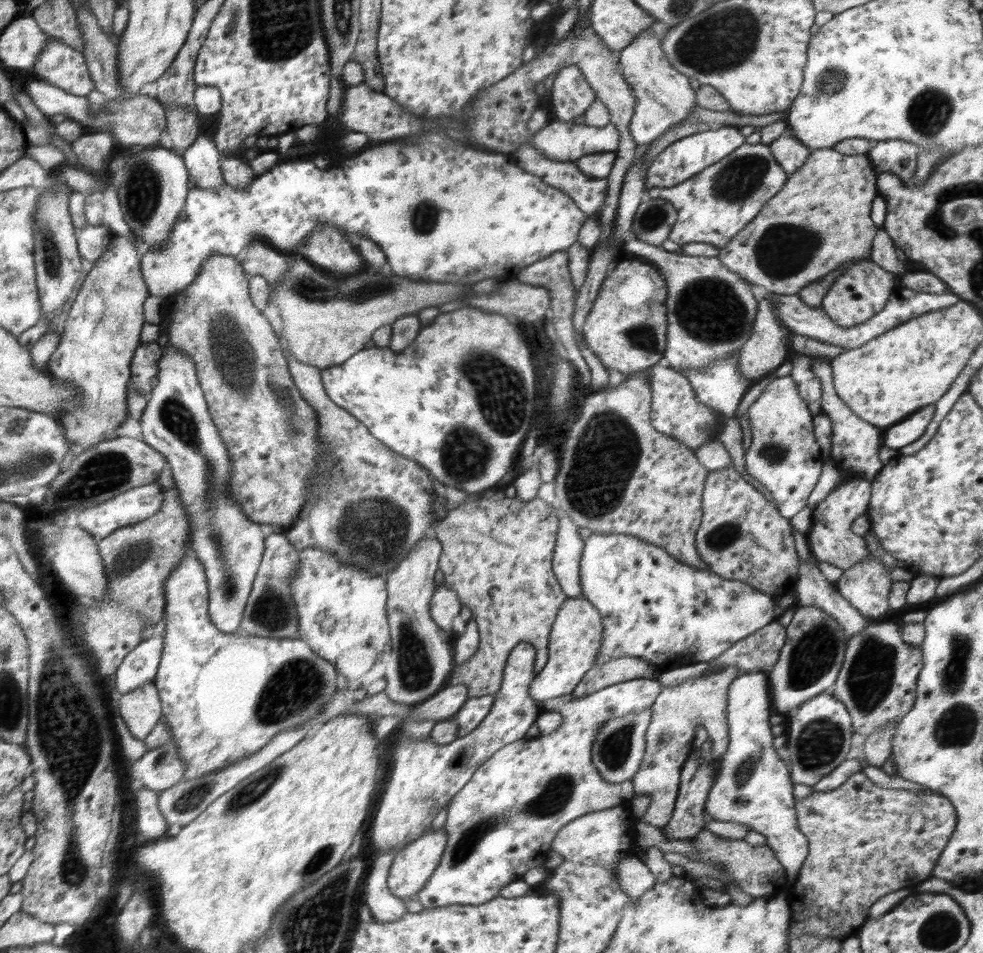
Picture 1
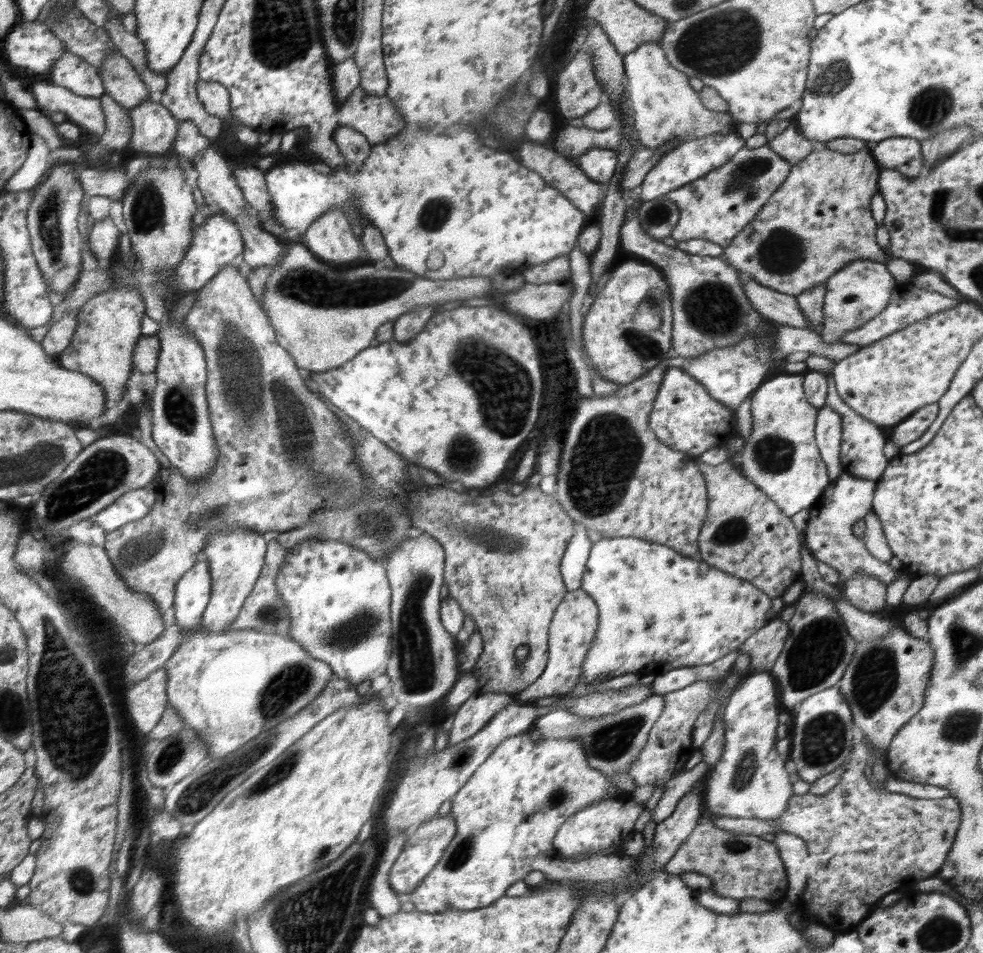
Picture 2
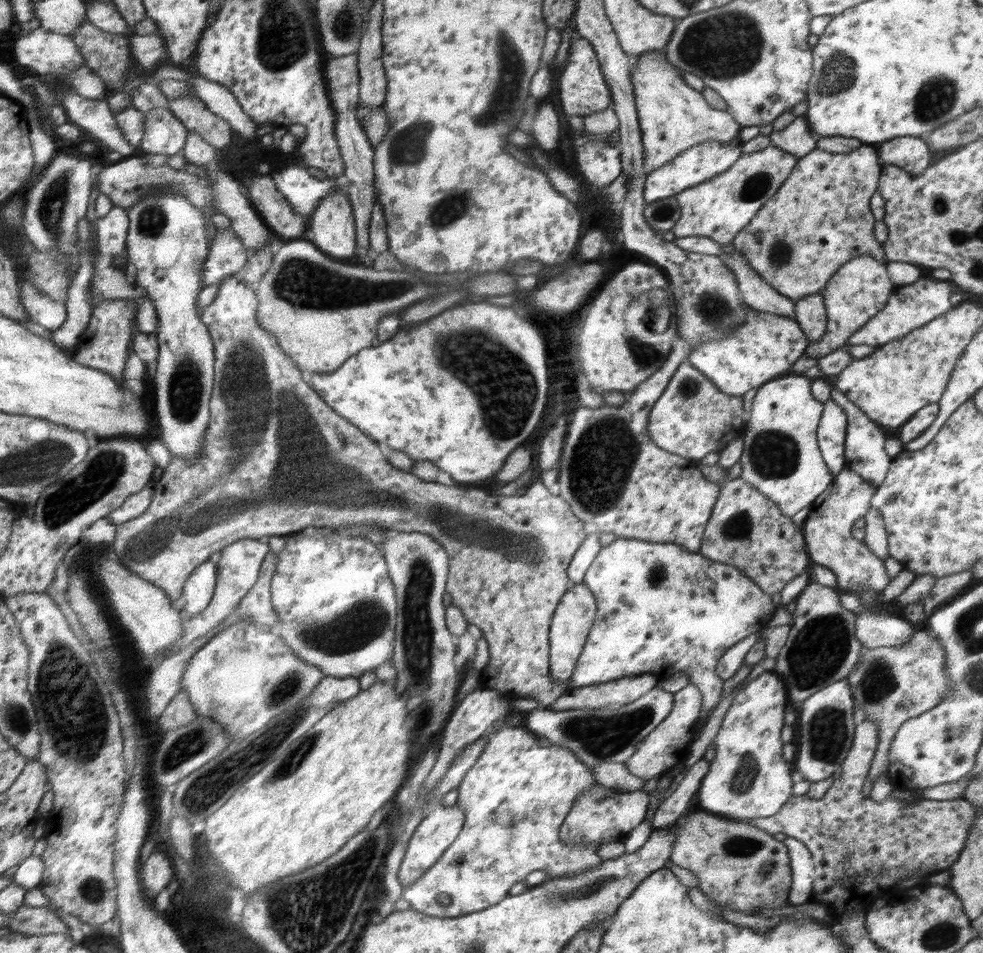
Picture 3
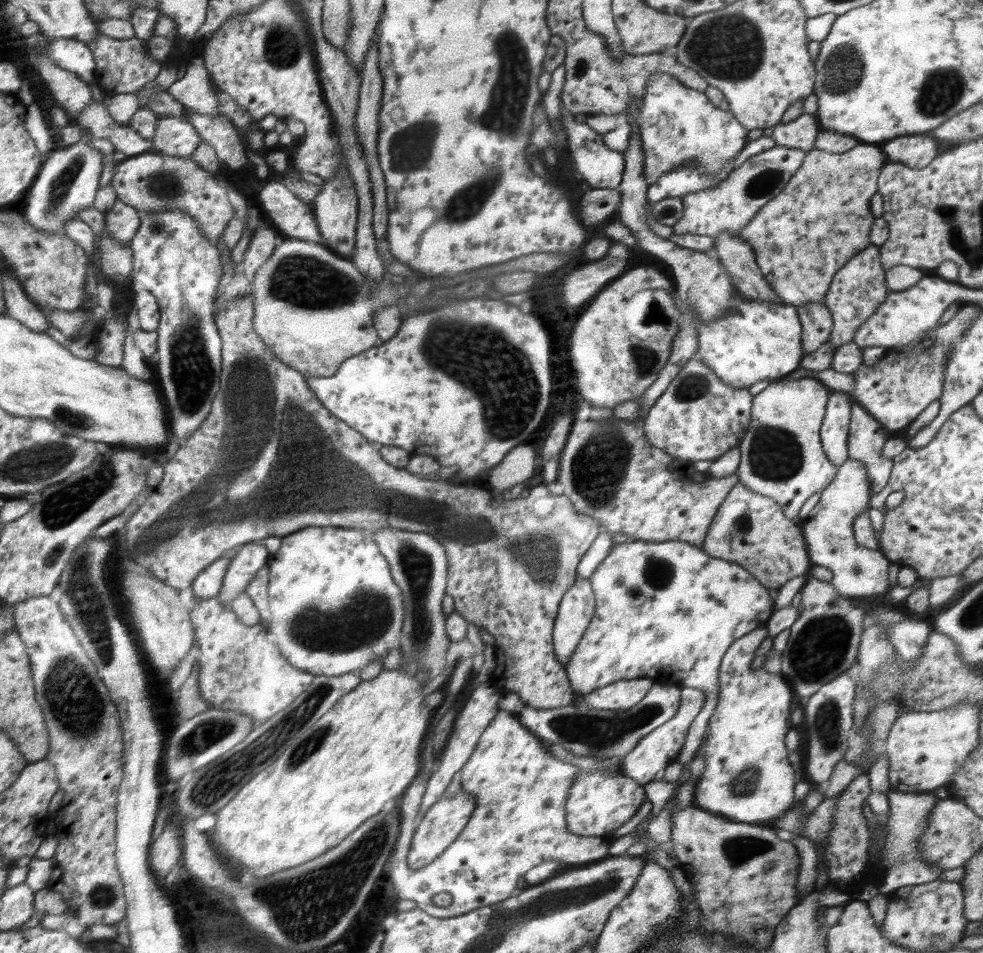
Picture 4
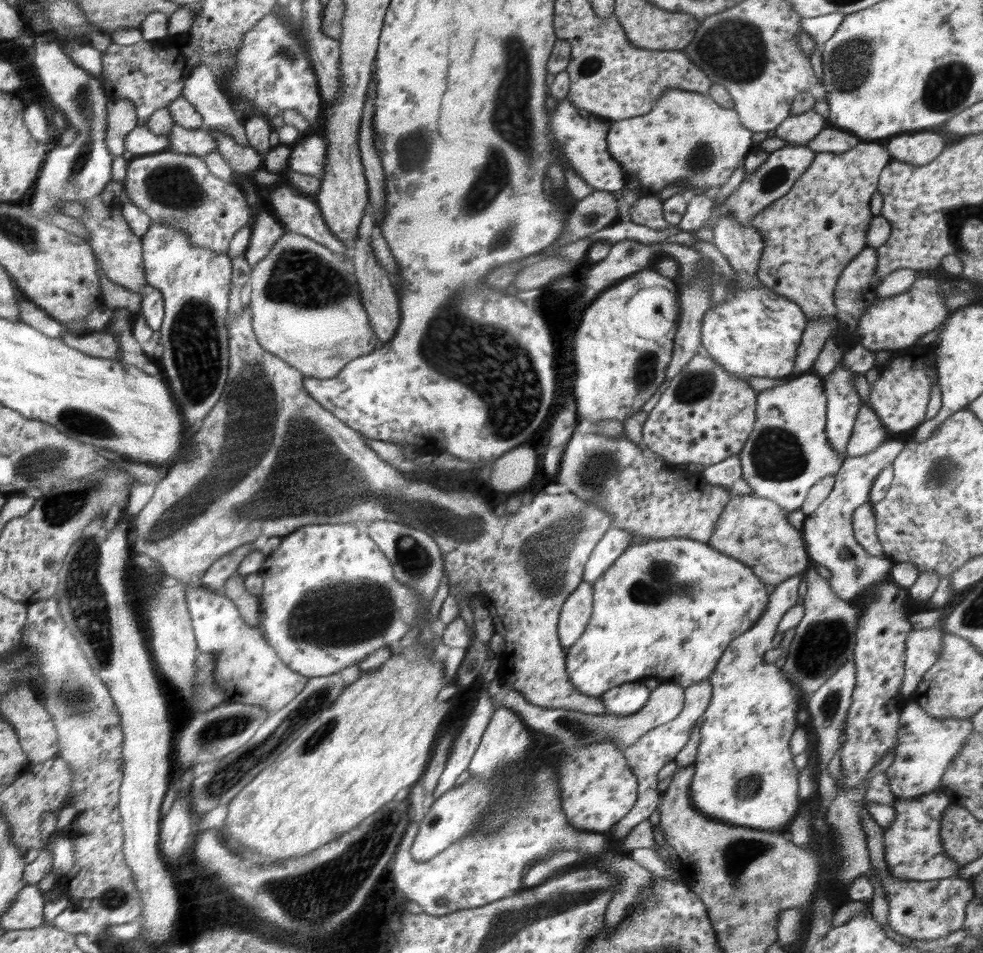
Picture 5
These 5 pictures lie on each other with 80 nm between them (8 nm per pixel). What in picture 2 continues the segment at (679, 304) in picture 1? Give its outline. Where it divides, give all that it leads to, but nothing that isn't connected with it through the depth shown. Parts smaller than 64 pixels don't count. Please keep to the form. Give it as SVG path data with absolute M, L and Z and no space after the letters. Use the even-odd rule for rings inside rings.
M641 200L628 203L624 224L621 226L620 246L626 254L635 253L648 259L662 273L669 286L672 303L672 348L670 356L692 359L712 349L720 349L746 339L752 334L748 318L755 308L743 289L739 271L722 257L699 256L664 245L662 241L647 235L637 214Z

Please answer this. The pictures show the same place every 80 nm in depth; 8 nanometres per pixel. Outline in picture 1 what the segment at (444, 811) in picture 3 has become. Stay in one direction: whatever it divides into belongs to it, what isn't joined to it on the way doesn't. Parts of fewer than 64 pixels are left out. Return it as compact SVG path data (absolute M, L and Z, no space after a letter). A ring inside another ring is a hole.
M446 828L433 832L428 830L420 839L407 844L404 848L399 849L394 861L391 863L389 874L387 876L387 885L389 891L403 900L409 900L418 894L424 885L430 880L434 871L442 859L445 846L448 841Z

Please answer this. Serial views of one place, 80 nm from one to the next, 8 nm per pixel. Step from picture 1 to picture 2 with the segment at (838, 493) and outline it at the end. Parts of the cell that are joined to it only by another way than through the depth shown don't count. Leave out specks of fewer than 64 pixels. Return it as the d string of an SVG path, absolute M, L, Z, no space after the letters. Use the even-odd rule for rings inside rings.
M844 473L830 481L828 486L809 506L809 523L802 533L804 545L816 561L826 563L840 573L840 584L858 573L874 576L884 584L890 584L907 569L892 569L886 562L874 558L865 547L864 541L854 536L853 526L871 511L873 494L877 481L861 479L851 473Z

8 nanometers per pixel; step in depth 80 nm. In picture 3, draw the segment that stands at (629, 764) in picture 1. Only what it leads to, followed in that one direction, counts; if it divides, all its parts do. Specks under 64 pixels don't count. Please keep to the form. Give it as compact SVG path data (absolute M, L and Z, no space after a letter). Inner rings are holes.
M658 687L630 704L621 706L552 710L537 707L524 713L524 726L532 734L548 738L554 745L569 748L588 767L600 766L602 762L625 764L637 751L650 732L669 713L673 705L673 694Z

